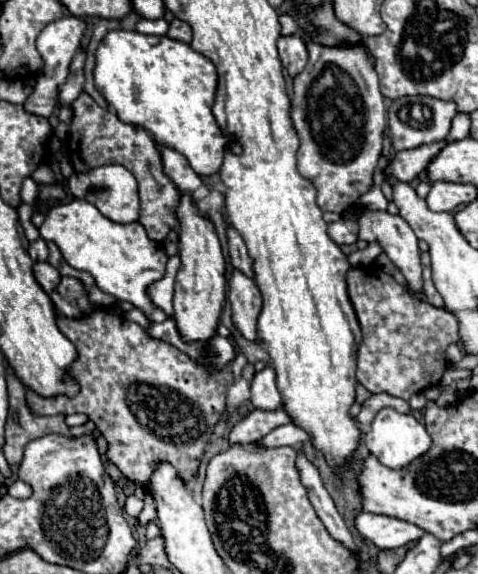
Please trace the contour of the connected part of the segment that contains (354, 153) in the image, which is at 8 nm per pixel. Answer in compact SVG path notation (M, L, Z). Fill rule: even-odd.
M314 43L306 45L310 53L308 65L294 79L292 97L292 121L300 137L298 171L318 189L318 207L322 211L334 211L342 215L350 207L356 207L360 195L374 185L372 177L382 153L386 131L384 97L378 89L378 75L370 63L366 47L334 47L334 51L330 51L330 47L314 47Z

